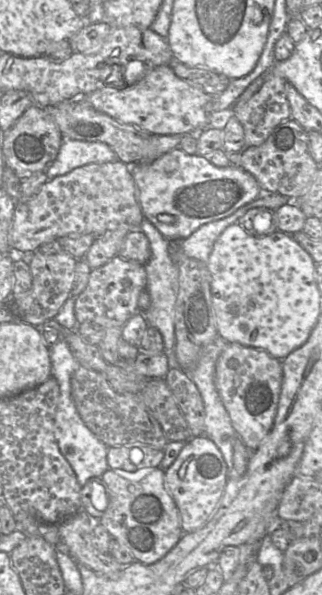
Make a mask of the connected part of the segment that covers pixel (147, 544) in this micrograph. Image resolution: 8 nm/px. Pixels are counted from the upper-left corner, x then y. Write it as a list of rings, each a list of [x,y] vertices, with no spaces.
[[[160,467],[154,468],[137,482],[126,480],[111,469],[101,476],[109,504],[99,522],[136,561],[145,565],[162,559],[183,535],[178,508],[164,482],[164,471]]]

